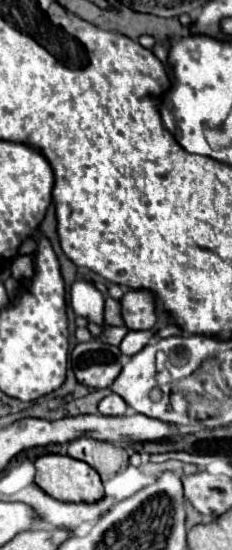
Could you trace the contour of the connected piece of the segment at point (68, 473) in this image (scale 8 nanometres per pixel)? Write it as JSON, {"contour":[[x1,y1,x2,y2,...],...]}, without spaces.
{"contour":[[46,454,34,462,34,482,62,502,98,502,104,496,102,480,86,462,64,454]]}

